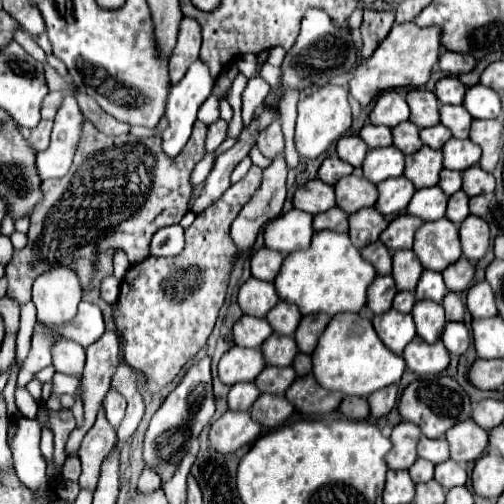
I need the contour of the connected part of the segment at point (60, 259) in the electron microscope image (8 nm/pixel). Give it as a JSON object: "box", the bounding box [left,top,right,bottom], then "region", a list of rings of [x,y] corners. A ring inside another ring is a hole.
{"box":[5,121,207,303],"region":[[[89,121],[83,125],[81,141],[75,153],[75,161],[69,169],[69,173],[61,179],[47,179],[43,181],[43,193],[45,199],[35,207],[35,213],[31,215],[31,227],[29,227],[29,243],[25,249],[15,251],[11,263],[7,265],[5,273],[9,279],[9,289],[7,293],[17,299],[19,303],[27,303],[31,299],[31,285],[33,277],[45,273],[47,269],[65,265],[77,271],[81,285],[87,287],[91,277],[93,277],[93,259],[99,251],[109,249],[109,247],[123,247],[125,253],[129,255],[131,263],[139,263],[149,257],[149,241],[153,233],[159,227],[179,223],[181,217],[187,213],[189,201],[193,197],[193,185],[191,185],[191,171],[197,161],[203,159],[205,155],[205,135],[207,135],[207,125],[201,121],[195,121],[193,133],[183,147],[183,151],[177,157],[167,157],[161,149],[159,137],[147,137],[139,139],[133,137],[131,133],[119,135],[119,137],[109,137],[99,133]]]}

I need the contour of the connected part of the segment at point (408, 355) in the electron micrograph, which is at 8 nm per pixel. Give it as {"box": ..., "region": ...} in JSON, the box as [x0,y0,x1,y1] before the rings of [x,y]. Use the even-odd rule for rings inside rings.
{"box":[403,337,449,375],"region":[[[415,337],[405,347],[403,359],[407,363],[407,369],[417,375],[439,375],[449,365],[449,351],[441,341],[435,341],[431,345],[421,337]]]}

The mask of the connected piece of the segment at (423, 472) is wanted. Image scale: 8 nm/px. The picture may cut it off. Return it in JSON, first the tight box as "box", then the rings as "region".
{"box":[409,459,433,483],"region":[[[417,459],[411,469],[409,469],[409,475],[413,479],[413,483],[425,483],[425,481],[431,481],[433,479],[433,463],[427,461],[427,459]]]}

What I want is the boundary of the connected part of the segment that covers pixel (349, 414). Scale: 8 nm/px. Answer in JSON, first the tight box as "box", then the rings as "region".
{"box":[339,397,369,419],"region":[[[343,397],[339,411],[347,419],[367,419],[369,417],[369,405],[363,397]]]}

